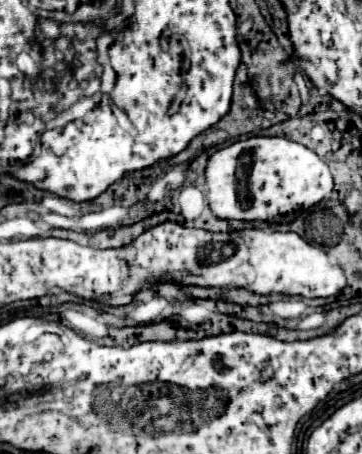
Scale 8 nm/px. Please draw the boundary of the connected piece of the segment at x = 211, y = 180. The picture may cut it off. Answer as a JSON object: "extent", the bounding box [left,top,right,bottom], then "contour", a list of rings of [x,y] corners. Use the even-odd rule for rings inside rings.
{"extent":[205,136,333,224],"contour":[[[253,136],[217,150],[205,168],[207,202],[221,220],[289,224],[303,210],[329,198],[333,178],[329,166],[309,148],[289,138]]]}

